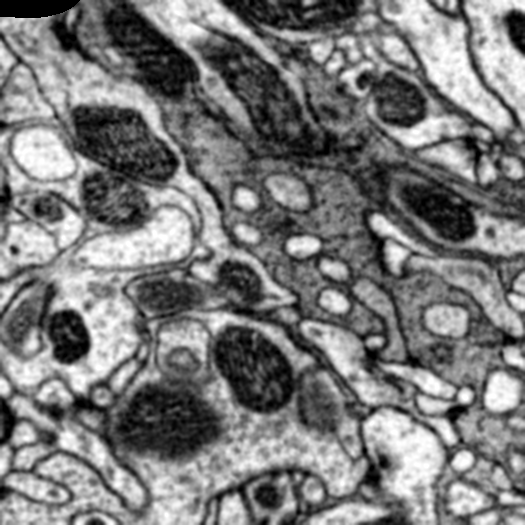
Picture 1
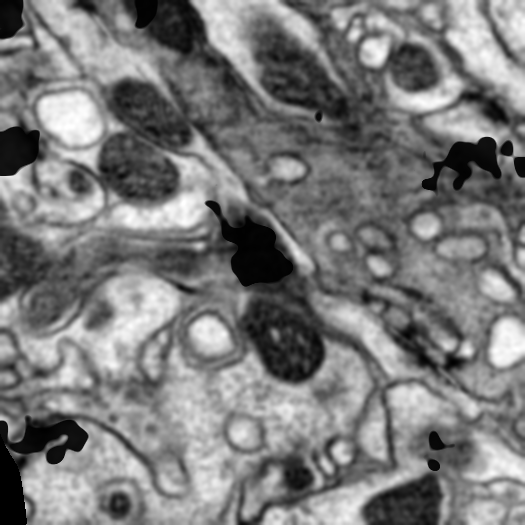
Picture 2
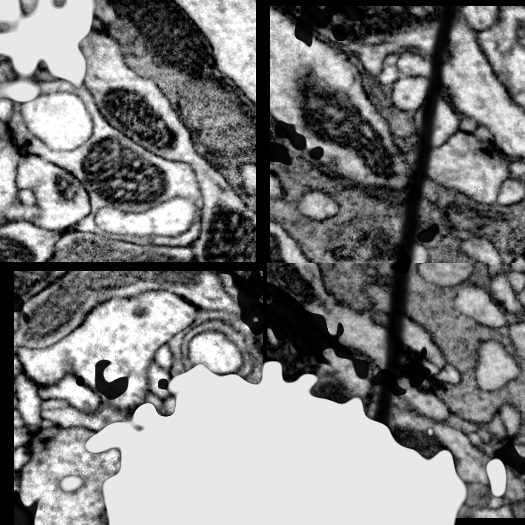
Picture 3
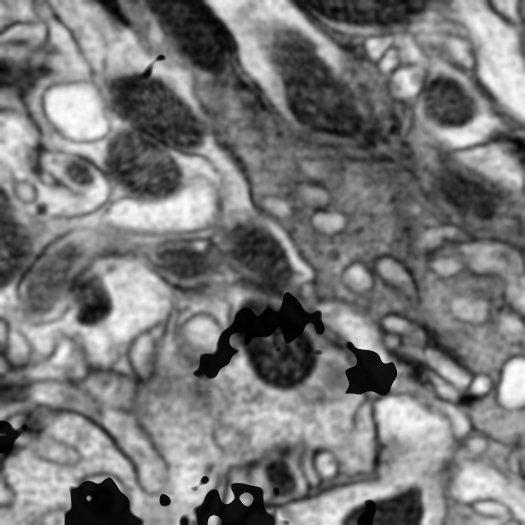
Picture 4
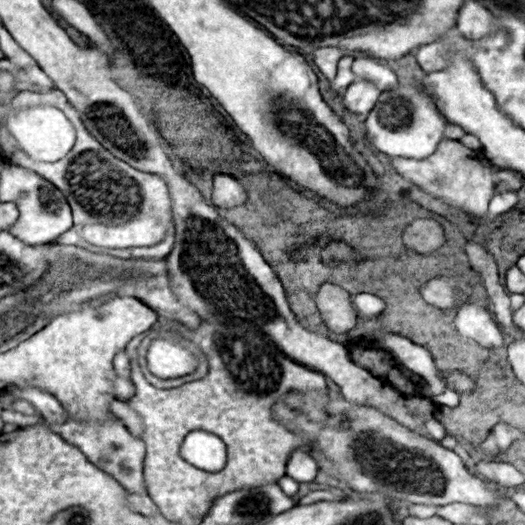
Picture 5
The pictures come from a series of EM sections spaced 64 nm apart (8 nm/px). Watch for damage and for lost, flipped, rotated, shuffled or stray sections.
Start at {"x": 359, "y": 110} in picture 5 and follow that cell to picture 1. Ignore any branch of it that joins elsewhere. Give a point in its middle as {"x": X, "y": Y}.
{"x": 357, "y": 80}

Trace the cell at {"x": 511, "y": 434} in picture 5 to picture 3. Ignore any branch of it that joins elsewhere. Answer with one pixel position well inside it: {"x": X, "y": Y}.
{"x": 511, "y": 417}

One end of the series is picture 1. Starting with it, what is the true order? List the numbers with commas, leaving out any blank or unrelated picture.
1, 4, 2, 3, 5

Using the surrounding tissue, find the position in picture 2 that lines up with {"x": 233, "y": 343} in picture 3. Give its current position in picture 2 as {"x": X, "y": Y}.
{"x": 227, "y": 327}

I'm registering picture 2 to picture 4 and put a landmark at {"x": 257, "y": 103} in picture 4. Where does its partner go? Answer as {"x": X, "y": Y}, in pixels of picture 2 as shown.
{"x": 227, "y": 79}

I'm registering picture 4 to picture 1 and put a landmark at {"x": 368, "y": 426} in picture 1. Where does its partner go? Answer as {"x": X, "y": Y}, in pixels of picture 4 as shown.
{"x": 383, "y": 406}

